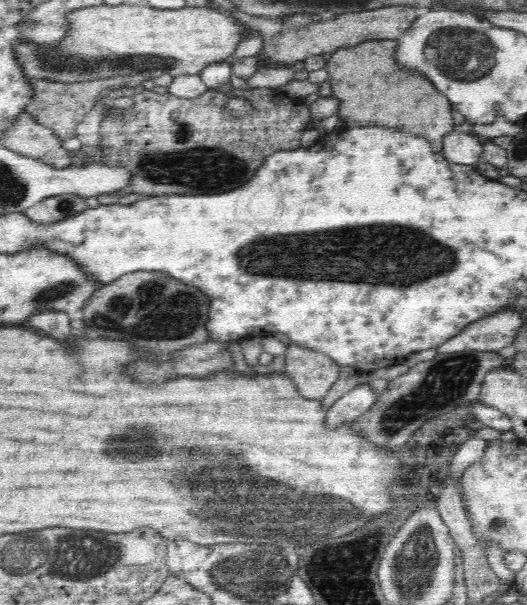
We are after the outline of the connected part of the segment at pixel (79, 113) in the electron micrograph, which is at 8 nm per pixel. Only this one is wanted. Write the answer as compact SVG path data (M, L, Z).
M118 76L108 79L85 81L85 83L56 83L29 78L33 87L33 99L26 108L27 113L36 123L49 127L62 140L75 136L75 127L85 120L87 113L94 109L99 93L113 88L122 88L131 84L131 77Z

